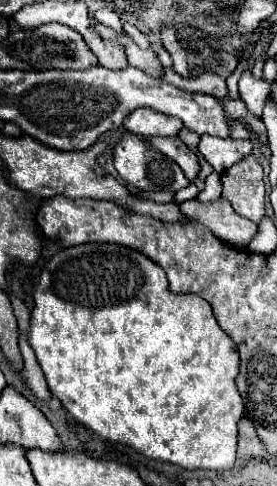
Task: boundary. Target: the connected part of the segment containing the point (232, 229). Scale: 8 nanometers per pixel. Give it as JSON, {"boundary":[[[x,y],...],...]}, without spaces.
{"boundary":[[[190,199],[180,203],[180,213],[192,219],[200,219],[200,223],[204,223],[216,237],[234,247],[248,247],[258,233],[258,225],[236,215],[230,203],[224,199],[218,199],[210,205],[202,205],[200,201]]]}

